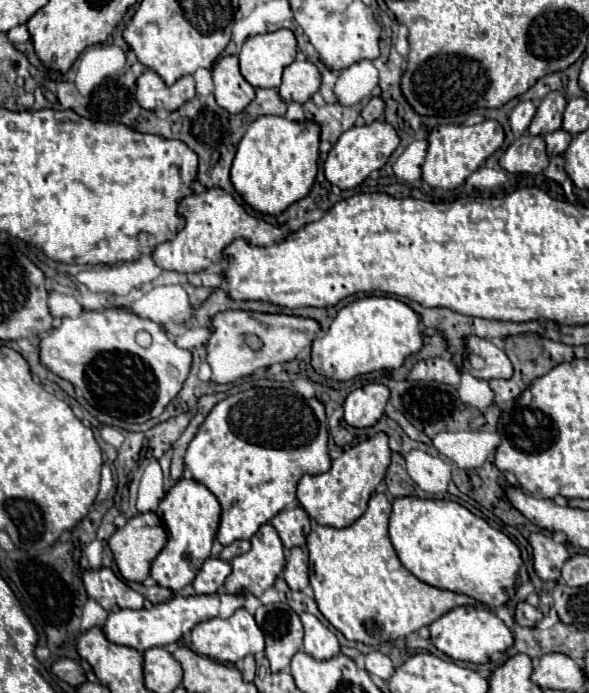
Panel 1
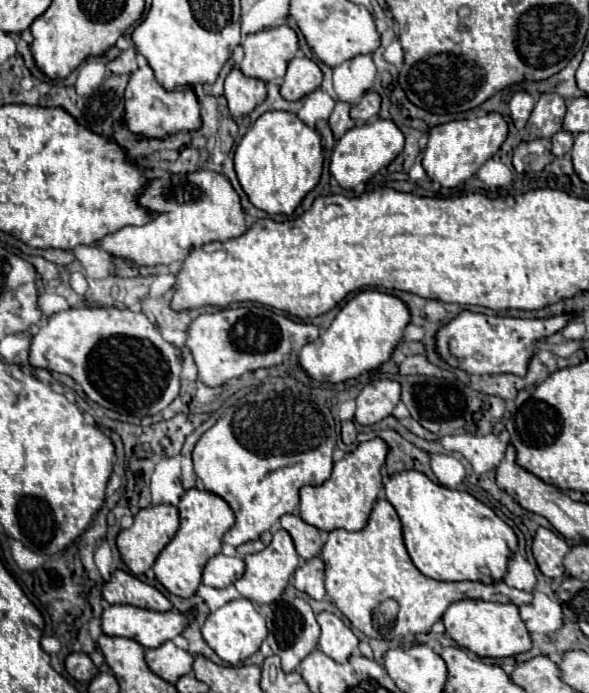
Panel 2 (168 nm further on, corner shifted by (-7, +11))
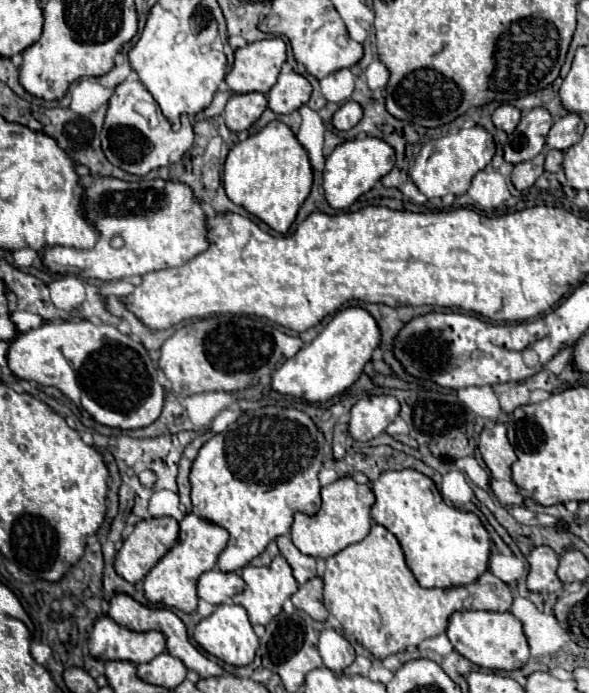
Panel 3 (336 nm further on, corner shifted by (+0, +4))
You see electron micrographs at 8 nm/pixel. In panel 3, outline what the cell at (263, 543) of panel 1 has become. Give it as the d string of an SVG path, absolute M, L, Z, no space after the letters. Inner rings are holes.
M283 555L273 557L271 565L267 567L251 567L251 565L243 567L243 581L245 589L233 597L233 603L243 605L249 613L251 623L261 623L261 625L267 625L275 615L279 615L283 601L297 591L297 581L293 577L291 565L287 563L287 559L283 559Z

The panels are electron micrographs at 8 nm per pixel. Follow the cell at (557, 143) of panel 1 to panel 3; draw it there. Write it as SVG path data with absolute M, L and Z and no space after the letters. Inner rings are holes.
M549 149L547 159L545 159L545 171L559 171L561 163L563 163L563 151Z

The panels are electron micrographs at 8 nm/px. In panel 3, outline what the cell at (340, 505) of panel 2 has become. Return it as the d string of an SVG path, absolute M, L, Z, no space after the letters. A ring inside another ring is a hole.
M345 475L339 477L335 483L321 487L321 507L315 515L305 515L305 513L295 513L295 521L291 525L291 541L295 547L313 557L331 557L339 553L343 547L363 541L371 529L371 507L375 503L375 495L369 485L357 483L355 477Z

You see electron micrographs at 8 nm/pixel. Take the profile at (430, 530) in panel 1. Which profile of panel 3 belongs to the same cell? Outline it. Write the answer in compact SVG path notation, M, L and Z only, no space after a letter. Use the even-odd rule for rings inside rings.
M415 469L387 471L371 483L371 489L375 493L371 517L399 539L407 567L421 587L469 585L489 569L491 537L481 519L447 505L427 475Z

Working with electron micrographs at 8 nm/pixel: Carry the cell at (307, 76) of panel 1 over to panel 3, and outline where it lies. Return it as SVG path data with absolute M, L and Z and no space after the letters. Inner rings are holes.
M283 71L269 91L269 109L273 113L293 113L305 105L309 97L311 83L295 71Z

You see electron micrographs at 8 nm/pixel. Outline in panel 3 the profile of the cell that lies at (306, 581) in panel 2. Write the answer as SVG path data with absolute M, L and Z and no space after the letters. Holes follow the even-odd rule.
M319 577L309 579L305 585L299 585L299 589L293 593L291 601L297 609L305 611L317 621L325 621L327 609L323 607L323 581Z

